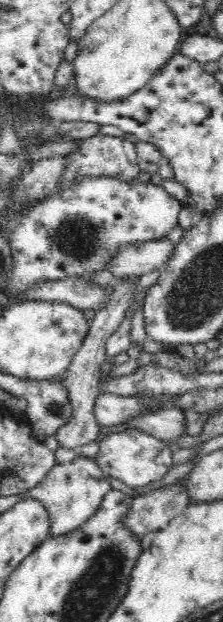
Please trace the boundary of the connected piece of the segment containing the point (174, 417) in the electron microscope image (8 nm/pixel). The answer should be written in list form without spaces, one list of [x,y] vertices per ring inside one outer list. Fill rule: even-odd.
[[[161,408],[158,412],[147,414],[141,418],[135,417],[135,419],[127,421],[127,424],[129,429],[139,429],[160,439],[173,453],[180,450],[177,439],[186,435],[185,415],[183,411],[176,408]]]

